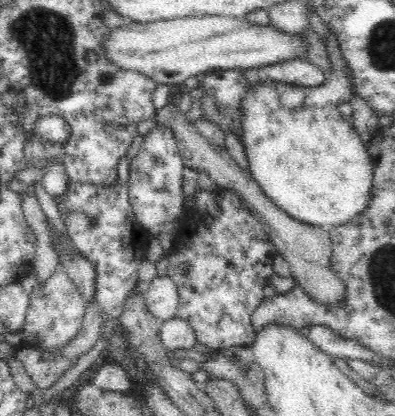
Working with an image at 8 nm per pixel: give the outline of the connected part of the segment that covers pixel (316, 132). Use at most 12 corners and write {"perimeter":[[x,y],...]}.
{"perimeter":[[332,61],[308,109],[265,78],[243,95],[253,179],[321,229],[369,207],[368,148],[336,110],[354,90]]}

